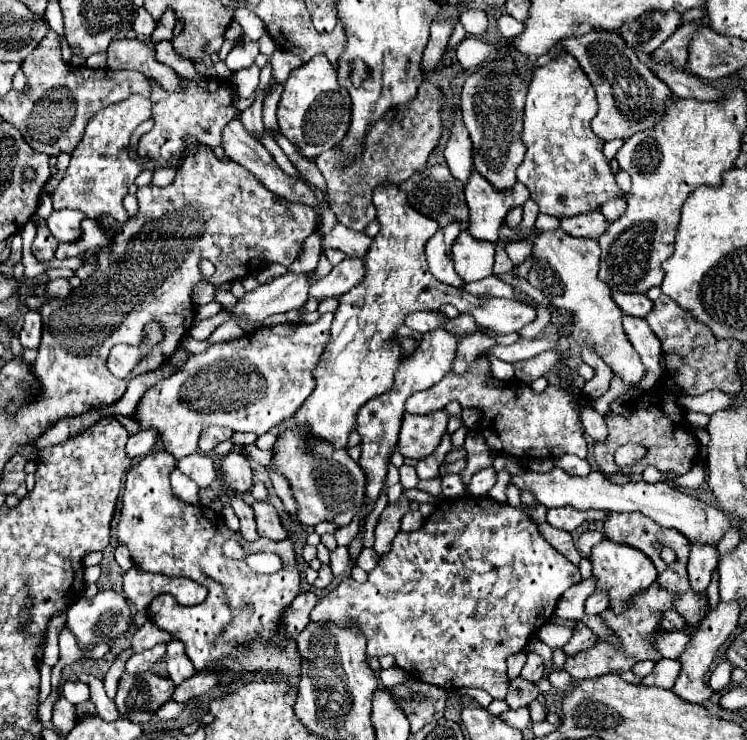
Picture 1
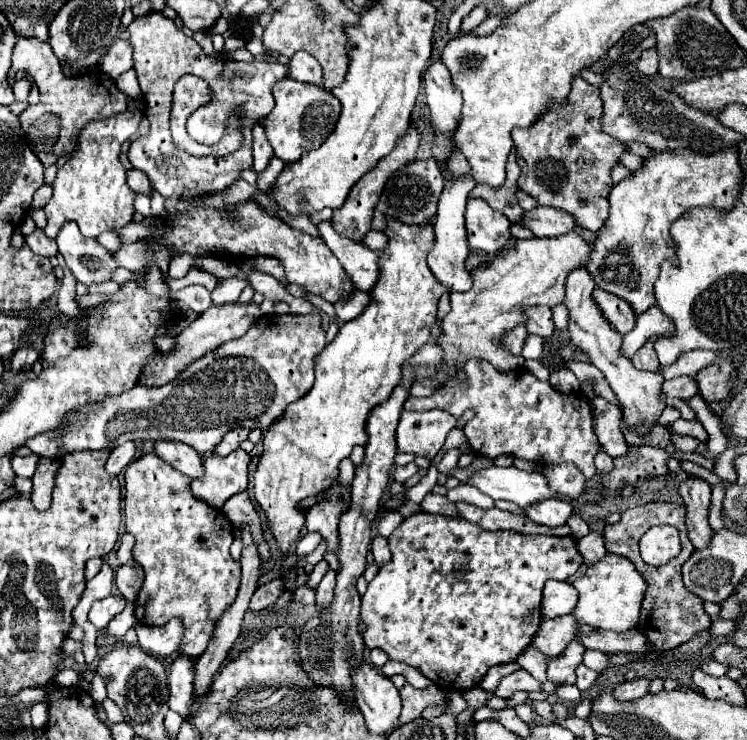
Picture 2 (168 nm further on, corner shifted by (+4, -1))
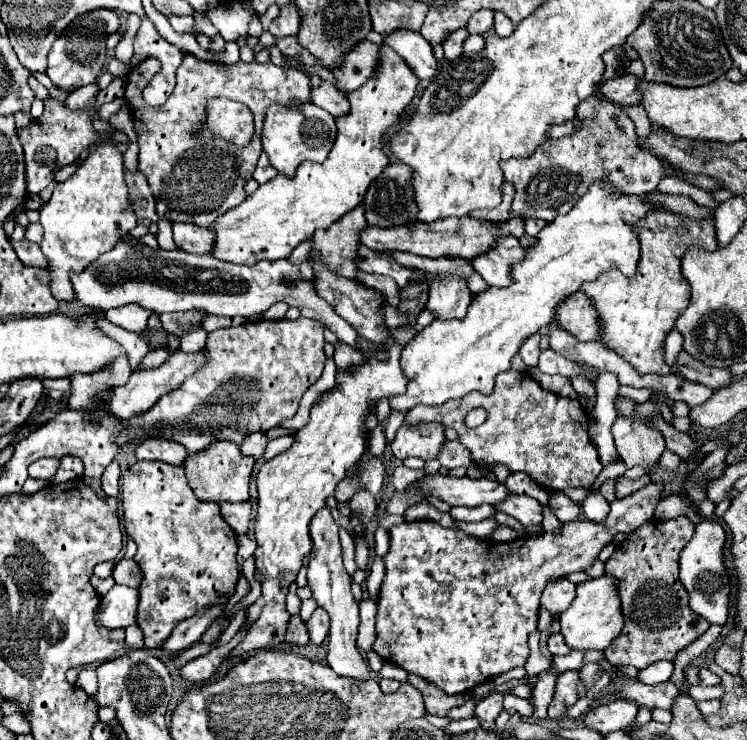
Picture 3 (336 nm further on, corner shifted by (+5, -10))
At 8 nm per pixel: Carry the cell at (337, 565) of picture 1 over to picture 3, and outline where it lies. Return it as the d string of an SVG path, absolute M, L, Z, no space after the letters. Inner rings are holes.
M317 606L313 616L307 620L307 628L309 628L311 642L321 644L329 632L329 614L325 610L321 610L321 606Z

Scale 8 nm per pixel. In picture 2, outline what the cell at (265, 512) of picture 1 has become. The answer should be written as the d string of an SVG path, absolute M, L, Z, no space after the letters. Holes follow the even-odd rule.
M248 493L232 495L232 497L224 503L222 511L224 511L226 517L232 521L234 527L248 525L254 543L262 543L262 541L264 541L264 537L262 537L262 521L260 521L260 515L258 515L258 511L254 509L254 505L252 505Z

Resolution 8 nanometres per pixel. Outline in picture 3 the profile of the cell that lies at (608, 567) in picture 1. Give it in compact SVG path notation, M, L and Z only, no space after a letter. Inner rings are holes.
M603 574L599 578L585 582L585 584L579 584L577 586L577 598L561 614L559 624L561 624L561 634L565 636L565 642L573 650L583 650L583 652L585 650L605 650L611 644L611 640L623 628L621 598L619 598L615 578L609 574Z

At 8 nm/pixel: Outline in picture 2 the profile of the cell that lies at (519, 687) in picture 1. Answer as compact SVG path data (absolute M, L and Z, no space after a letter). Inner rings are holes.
M474 687L474 689L470 689L470 691L464 691L462 697L466 699L468 707L482 707L482 705L486 705L488 693L486 693L482 687Z

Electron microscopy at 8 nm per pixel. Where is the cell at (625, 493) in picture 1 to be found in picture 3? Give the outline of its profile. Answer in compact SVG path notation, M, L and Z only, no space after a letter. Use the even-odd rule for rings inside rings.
M425 476L417 484L411 484L409 488L421 488L423 496L435 496L451 506L481 506L481 504L499 504L503 502L511 492L505 484L497 480L487 478L453 478L453 476Z

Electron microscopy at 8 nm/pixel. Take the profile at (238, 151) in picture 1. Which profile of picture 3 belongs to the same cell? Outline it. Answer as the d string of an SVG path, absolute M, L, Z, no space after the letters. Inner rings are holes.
M357 270L357 280L361 284L365 284L367 288L373 288L377 290L387 304L391 306L397 306L397 300L399 300L399 286L395 284L395 280L391 280L389 276L377 276L377 274L367 274L367 272L361 272Z

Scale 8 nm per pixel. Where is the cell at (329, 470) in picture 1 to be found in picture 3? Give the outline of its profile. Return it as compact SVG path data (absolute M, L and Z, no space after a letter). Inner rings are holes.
M329 508L319 510L311 520L311 540L313 548L309 554L309 588L317 604L331 616L329 644L327 644L327 664L343 678L351 678L355 682L367 682L371 678L371 670L363 654L357 650L357 626L359 626L359 604L351 594L351 578L343 566L341 558L341 542L337 536L337 524L329 512Z

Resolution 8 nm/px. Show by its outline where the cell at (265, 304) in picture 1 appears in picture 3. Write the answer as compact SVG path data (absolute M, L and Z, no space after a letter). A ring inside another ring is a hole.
M205 348L197 350L197 352L183 352L183 350L177 350L169 356L169 360L165 360L161 366L157 368L147 368L147 370L139 370L139 372L133 372L129 382L125 386L119 386L115 388L113 392L113 398L109 402L109 410L117 416L117 418L131 418L135 414L141 414L141 412L147 412L163 394L169 394L173 390L177 390L187 376L191 376L193 372L197 372L199 368L203 368L207 362L207 356L205 356Z

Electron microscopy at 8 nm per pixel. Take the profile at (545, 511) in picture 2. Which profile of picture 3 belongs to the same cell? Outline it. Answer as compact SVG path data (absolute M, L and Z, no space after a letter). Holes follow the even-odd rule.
M513 494L513 496L509 496L509 500L497 504L495 508L513 516L515 520L519 520L525 528L537 526L543 522L543 504L537 502L535 498L529 498L529 496Z

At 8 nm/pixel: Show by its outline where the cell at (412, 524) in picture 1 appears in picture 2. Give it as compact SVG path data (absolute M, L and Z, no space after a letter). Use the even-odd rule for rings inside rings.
M382 511L380 519L378 519L378 535L382 537L390 537L390 533L402 523L402 515L396 511Z

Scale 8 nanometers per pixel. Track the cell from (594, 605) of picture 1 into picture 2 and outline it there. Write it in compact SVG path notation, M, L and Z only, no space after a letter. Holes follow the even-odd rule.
M570 615L558 617L558 619L542 619L542 627L538 629L538 635L534 637L534 647L544 653L546 661L558 657L566 645L574 639L576 633L576 619Z

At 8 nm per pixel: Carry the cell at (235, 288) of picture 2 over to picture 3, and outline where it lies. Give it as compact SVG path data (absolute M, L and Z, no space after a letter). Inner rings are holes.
M123 238L115 246L115 250L99 256L95 270L83 270L81 274L73 272L71 274L71 284L73 284L73 290L75 290L75 298L83 306L101 308L101 310L109 310L109 308L117 308L117 306L135 302L135 304L139 304L139 306L143 306L147 310L153 310L157 314L181 312L181 310L205 310L205 312L209 312L213 316L227 316L227 318L231 318L231 316L247 316L247 318L251 318L253 314L265 312L269 306L283 300L289 306L299 308L301 316L313 318L313 320L319 320L321 324L325 324L345 344L353 346L353 340L357 340L357 332L341 316L337 316L337 312L321 296L317 296L317 292L313 288L313 282L303 280L301 274L299 274L299 268L289 264L287 260L275 260L275 262L261 260L261 264L241 266L241 264L229 264L229 262L217 260L213 256L197 256L197 254L187 254L187 252L153 250L153 248L147 248L143 244L129 244Z

